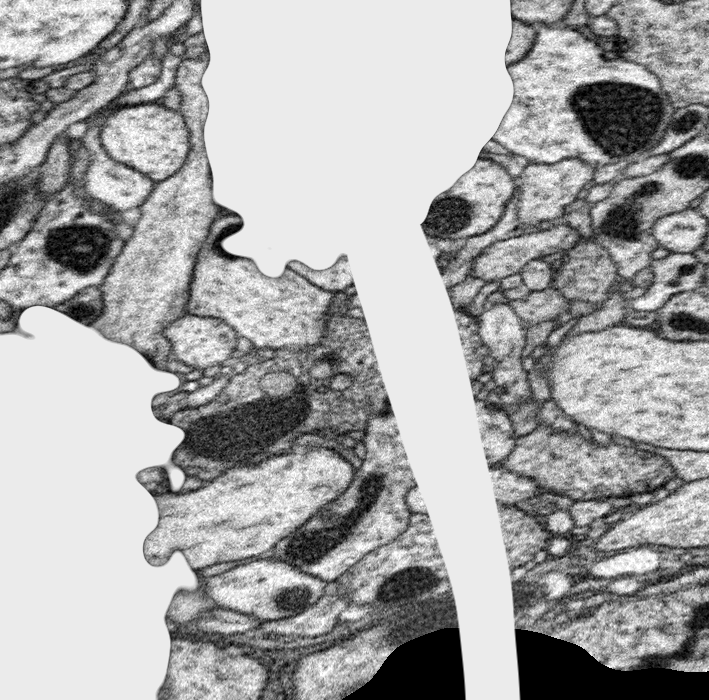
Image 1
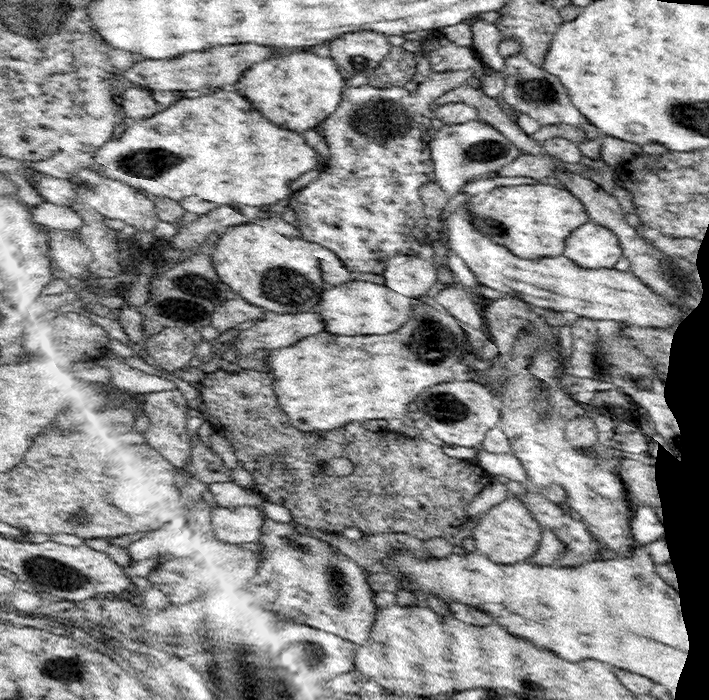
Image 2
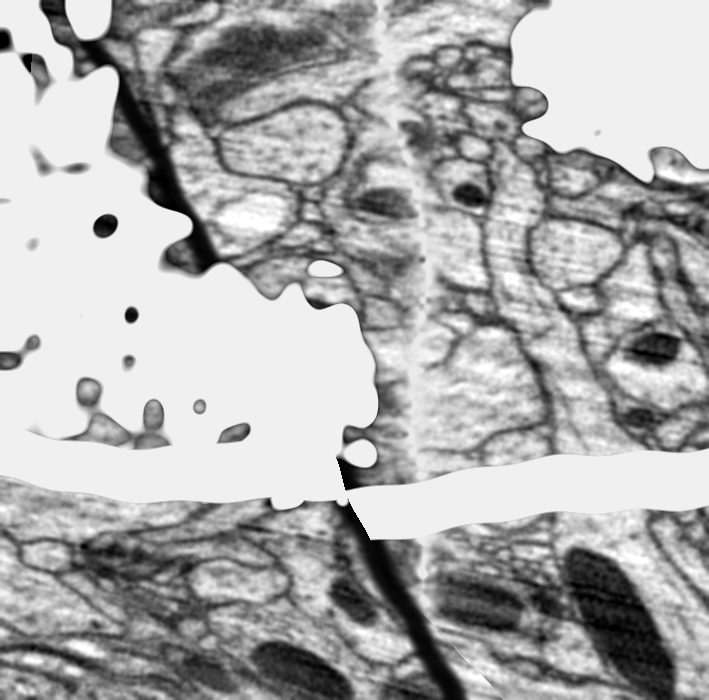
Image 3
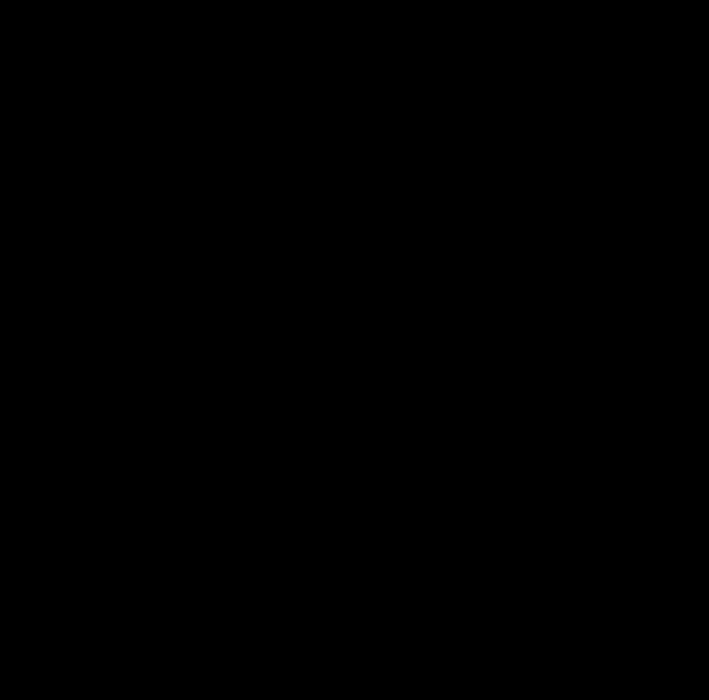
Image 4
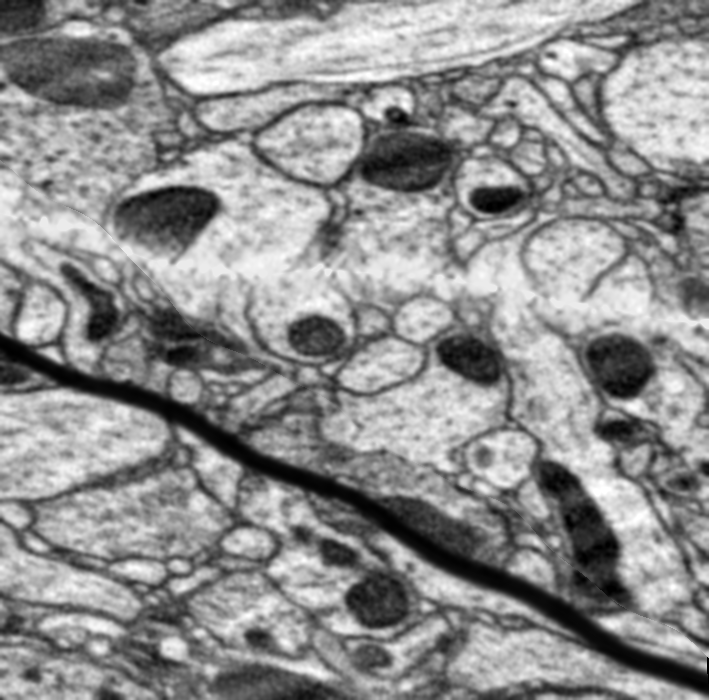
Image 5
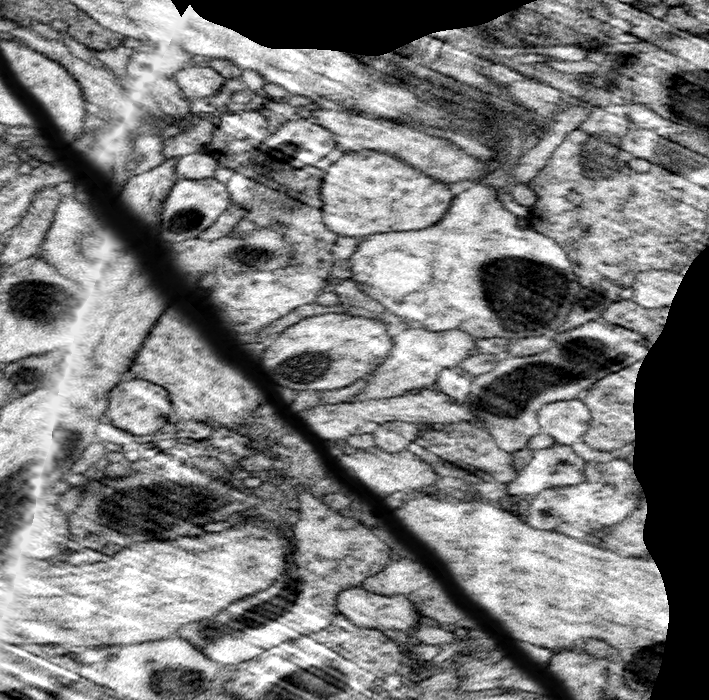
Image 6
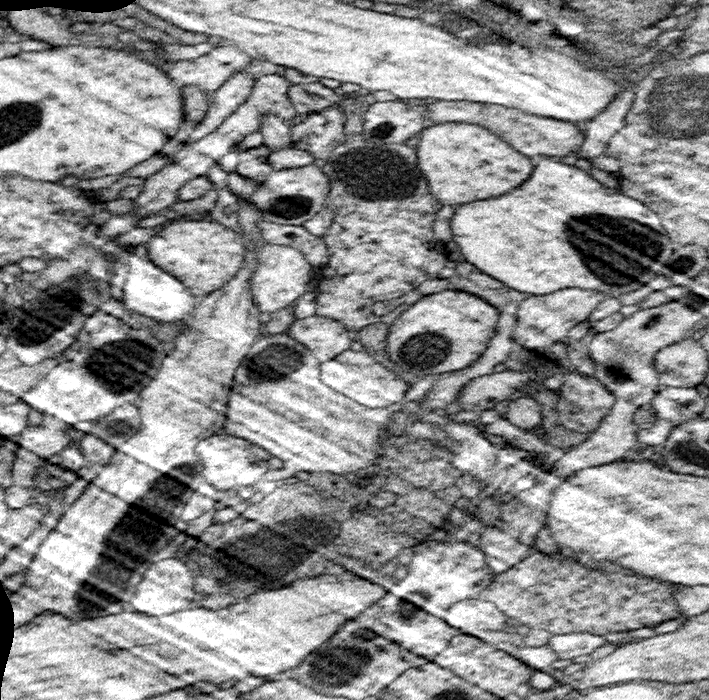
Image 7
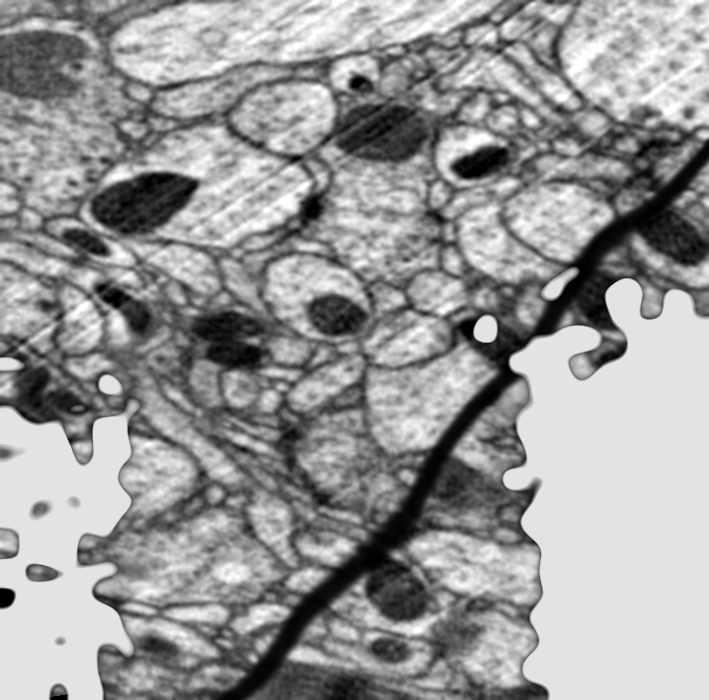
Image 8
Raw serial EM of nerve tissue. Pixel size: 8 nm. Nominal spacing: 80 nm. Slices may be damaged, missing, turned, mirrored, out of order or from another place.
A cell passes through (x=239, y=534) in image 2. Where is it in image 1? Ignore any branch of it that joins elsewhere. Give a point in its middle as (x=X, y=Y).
(x=499, y=484)

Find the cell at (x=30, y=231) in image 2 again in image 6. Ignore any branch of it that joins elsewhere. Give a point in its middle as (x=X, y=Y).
(x=568, y=422)

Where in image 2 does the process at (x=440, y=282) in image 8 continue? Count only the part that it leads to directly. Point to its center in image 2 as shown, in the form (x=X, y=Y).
(x=406, y=275)

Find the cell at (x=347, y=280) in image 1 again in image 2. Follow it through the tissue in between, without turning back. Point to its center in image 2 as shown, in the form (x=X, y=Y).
(x=358, y=308)

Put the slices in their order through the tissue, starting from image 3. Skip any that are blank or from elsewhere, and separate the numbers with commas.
3, 6, 1, 7, 5, 8, 2

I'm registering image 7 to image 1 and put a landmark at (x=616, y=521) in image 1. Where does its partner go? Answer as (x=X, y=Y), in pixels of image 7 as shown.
(x=606, y=656)

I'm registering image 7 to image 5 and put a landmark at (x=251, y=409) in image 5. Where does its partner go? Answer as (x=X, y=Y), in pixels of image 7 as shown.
(x=458, y=435)

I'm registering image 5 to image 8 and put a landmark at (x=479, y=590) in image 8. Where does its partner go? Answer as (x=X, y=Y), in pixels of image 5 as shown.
(x=459, y=592)

